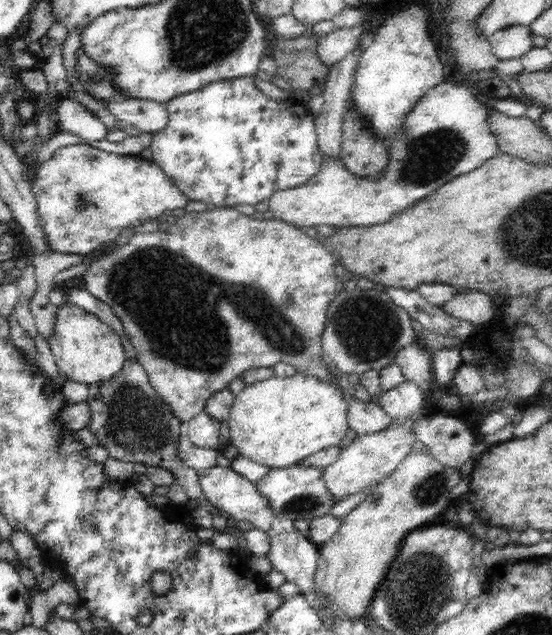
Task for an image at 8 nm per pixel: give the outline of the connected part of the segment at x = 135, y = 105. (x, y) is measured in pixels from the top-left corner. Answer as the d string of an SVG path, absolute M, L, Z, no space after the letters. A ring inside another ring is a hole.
M114 98L109 100L107 110L133 128L149 133L161 132L169 120L166 103L154 100Z

